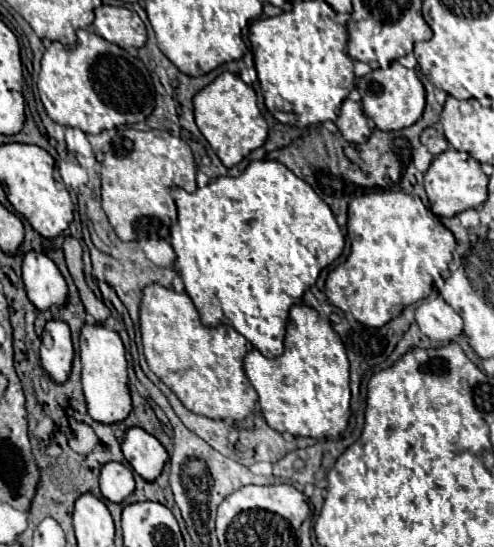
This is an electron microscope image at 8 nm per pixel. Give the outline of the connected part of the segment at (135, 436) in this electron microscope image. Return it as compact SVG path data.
M129 428L125 432L121 450L131 468L145 482L155 482L169 458L161 442L141 428Z

